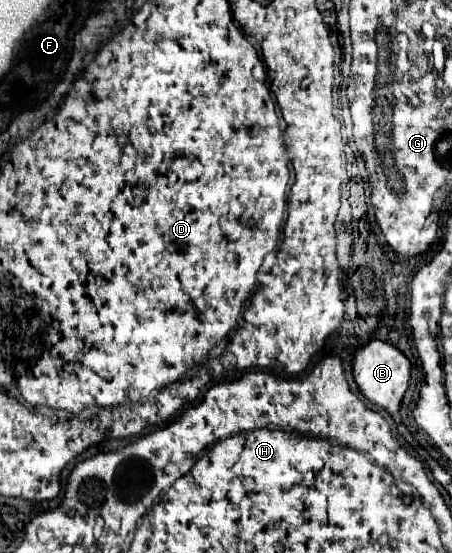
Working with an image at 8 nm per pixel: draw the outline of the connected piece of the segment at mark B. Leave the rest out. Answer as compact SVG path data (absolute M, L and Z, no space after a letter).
M372 340L364 348L358 348L354 354L354 380L360 386L360 392L368 392L366 398L370 402L382 406L392 416L399 434L409 444L414 444L414 439L401 422L399 414L402 396L408 390L408 382L410 382L410 360L392 344L386 344L382 340Z

